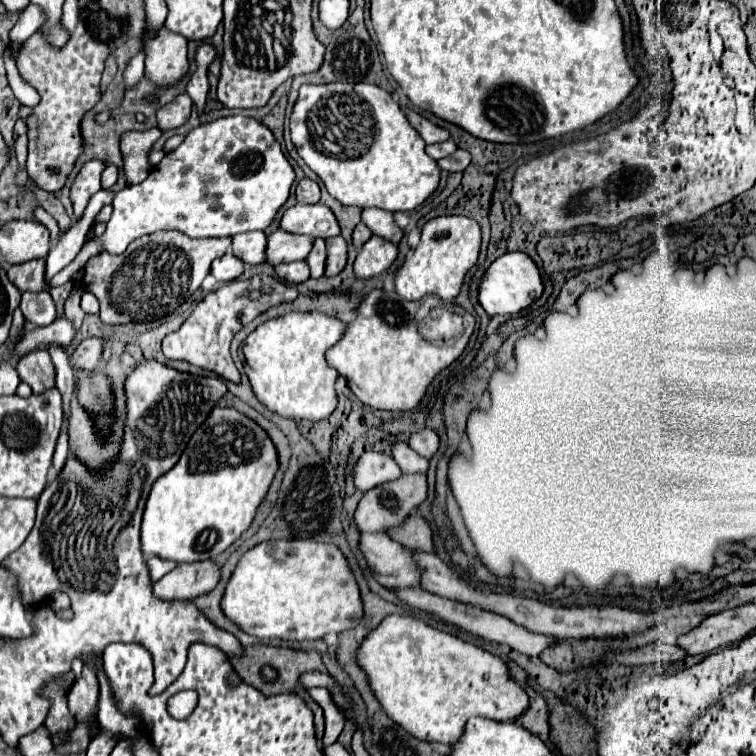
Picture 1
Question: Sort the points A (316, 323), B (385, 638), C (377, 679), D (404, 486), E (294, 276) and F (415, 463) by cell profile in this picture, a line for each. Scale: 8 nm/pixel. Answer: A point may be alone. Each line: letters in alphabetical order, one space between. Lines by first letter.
A
B C
D
E
F

